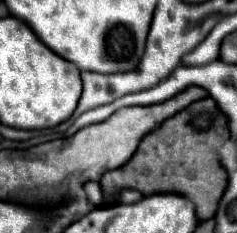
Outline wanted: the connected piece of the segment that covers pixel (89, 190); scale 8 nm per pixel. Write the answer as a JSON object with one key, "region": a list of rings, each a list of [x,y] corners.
{"region":[[[89,181],[83,185],[83,191],[87,197],[93,197],[95,201],[95,207],[103,207],[105,205],[105,195],[103,195],[103,189],[101,189],[101,183],[99,181]]]}

